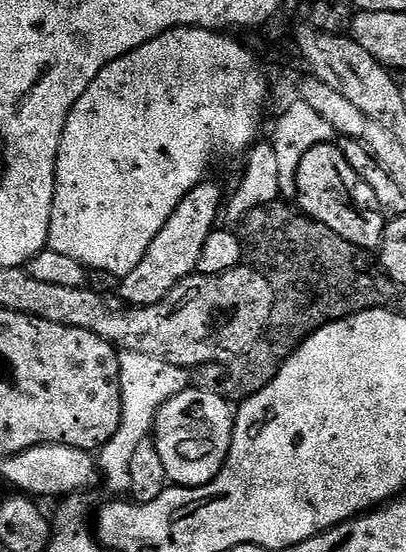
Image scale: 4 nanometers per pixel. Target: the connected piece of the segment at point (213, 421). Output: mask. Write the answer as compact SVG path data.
M190 389L171 397L157 410L155 442L170 484L202 487L221 472L233 440L234 408L228 399L200 389Z

